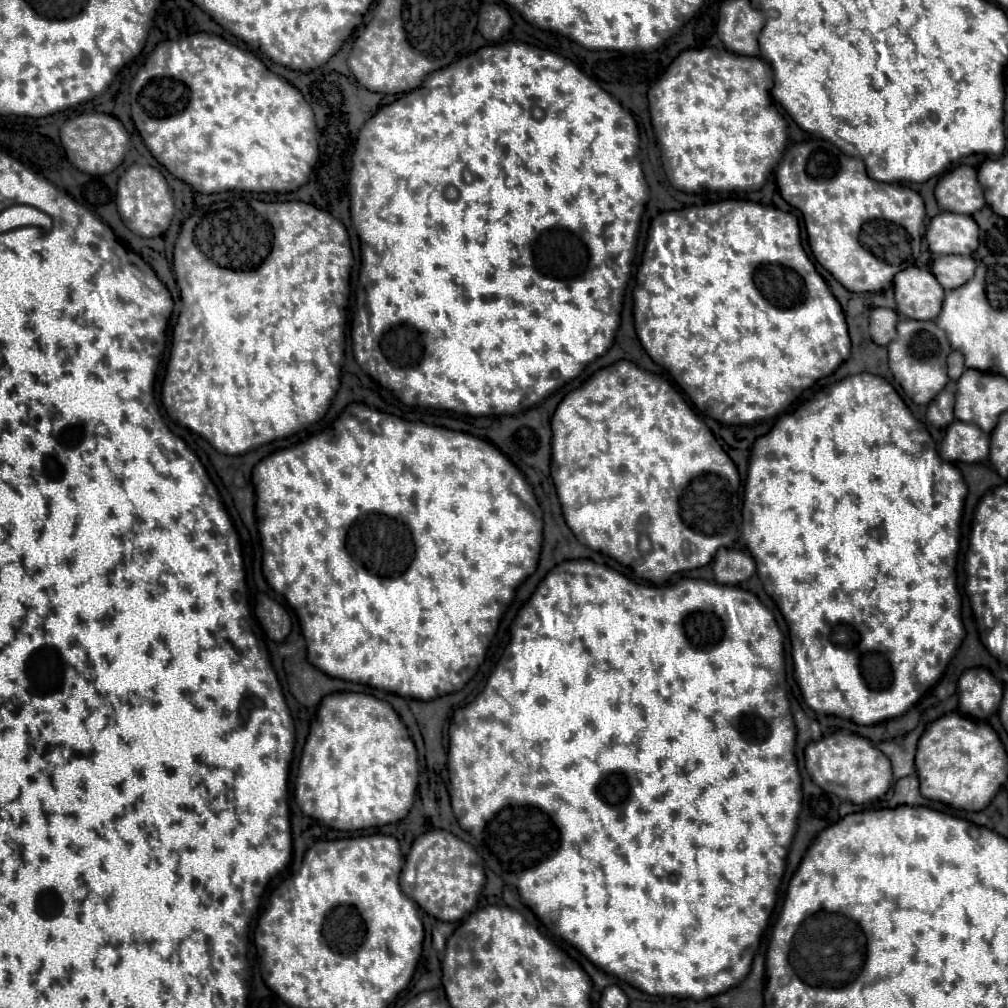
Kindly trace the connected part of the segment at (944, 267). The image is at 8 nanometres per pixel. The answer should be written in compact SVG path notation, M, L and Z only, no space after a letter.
M945 255L945 257L937 257L931 265L931 273L937 277L937 281L941 283L941 287L945 291L957 289L963 283L967 283L973 277L975 271L975 261L971 257L963 257L963 255Z

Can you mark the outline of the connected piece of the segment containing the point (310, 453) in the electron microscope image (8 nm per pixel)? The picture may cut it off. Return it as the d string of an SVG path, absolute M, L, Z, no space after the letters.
M353 403L335 421L331 435L315 435L297 447L277 451L259 461L253 469L253 483L257 493L257 529L263 545L263 573L267 583L299 613L309 663L329 677L343 681L363 683L419 701L431 701L463 689L483 663L487 647L497 631L501 615L515 595L515 589L537 569L539 563L543 517L531 485L505 459L505 455L497 451L497 447L464 432L403 421L395 415Z

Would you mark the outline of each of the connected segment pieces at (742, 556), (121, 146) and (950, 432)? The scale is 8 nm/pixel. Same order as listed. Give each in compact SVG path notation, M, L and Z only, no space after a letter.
M719 549L713 561L715 581L721 585L739 585L755 573L753 557L737 549Z
M83 113L63 123L61 127L61 143L67 153L67 159L89 175L107 175L117 169L125 157L125 149L129 143L129 133L121 125L119 119L105 113Z
M953 421L941 441L941 455L947 461L983 461L989 455L989 435L973 423Z

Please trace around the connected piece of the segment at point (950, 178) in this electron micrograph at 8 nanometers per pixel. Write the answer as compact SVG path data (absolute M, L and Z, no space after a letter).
M969 165L945 173L935 187L935 197L943 211L957 211L961 215L973 215L985 205L977 171Z

